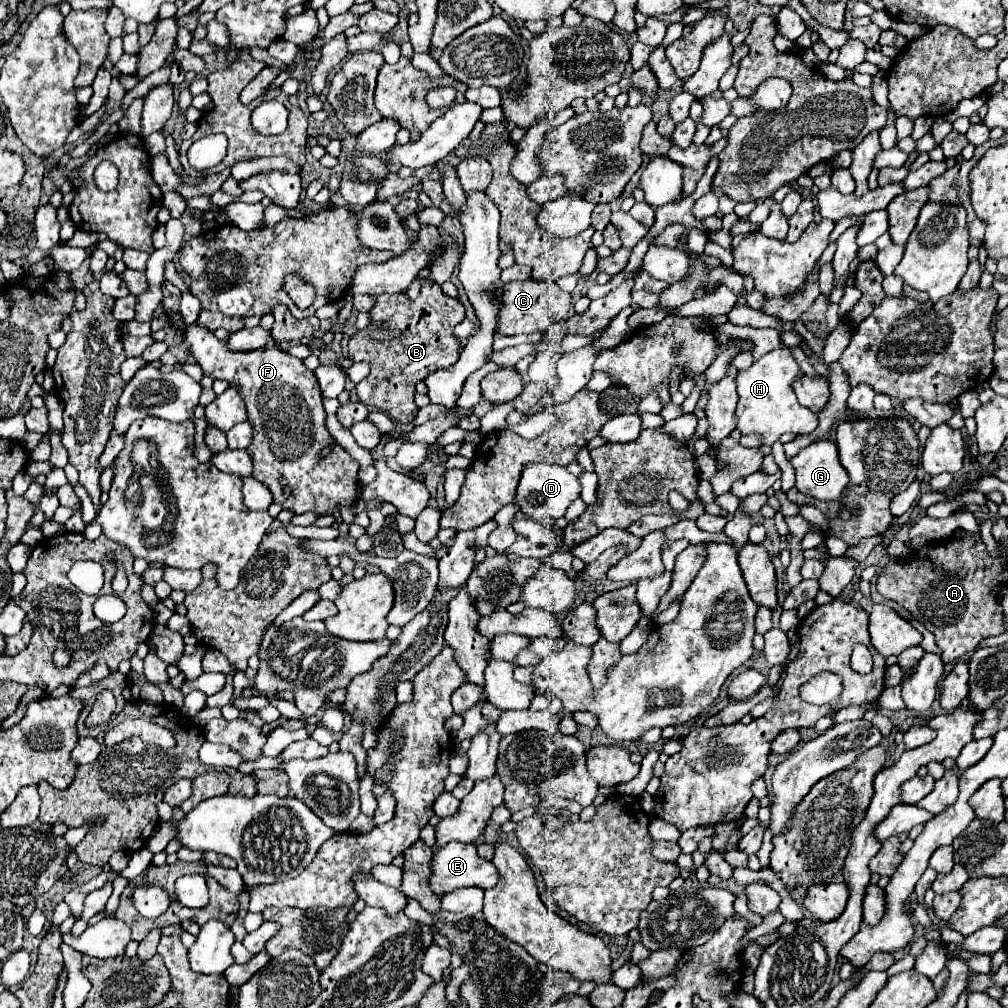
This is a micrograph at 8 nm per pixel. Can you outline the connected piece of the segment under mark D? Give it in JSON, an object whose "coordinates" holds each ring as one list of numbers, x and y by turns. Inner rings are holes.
{"coordinates":[[533,463,523,469,515,503,521,505,521,511,537,521,543,519,559,519,565,515,567,507,579,497,581,485,575,475,571,475,565,467,559,465,547,465,547,463]]}

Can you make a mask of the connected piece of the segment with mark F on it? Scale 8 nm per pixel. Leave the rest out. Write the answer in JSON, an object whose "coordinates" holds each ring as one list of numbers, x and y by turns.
{"coordinates":[[175,319,175,327,181,335,185,335,187,343,191,345,191,353,195,361,201,365,201,369,211,375,213,379,225,379,227,383,235,385,245,399,249,423,253,427,253,443,247,449,253,459,253,477,269,487,273,493,273,501,283,505,283,509,291,509,295,513,307,513,315,511,319,515,331,515,335,505,353,505,357,501,357,469,359,463,351,459,351,455,341,447,333,445,333,453,327,457,321,457,321,447,327,447,331,443,331,433,325,427,325,409,321,405,321,391,317,385,317,379,313,371,309,371,301,359,291,357,287,351,281,351,277,347,263,347,249,353,237,353,229,351,227,343,219,341,209,329,203,329,199,325,185,325,183,319]]}

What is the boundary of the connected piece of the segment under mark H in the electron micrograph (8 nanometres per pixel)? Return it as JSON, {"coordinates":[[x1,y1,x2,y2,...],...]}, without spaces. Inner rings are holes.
{"coordinates":[[781,347,773,349,755,361,749,369,739,373,737,391,739,391,739,405,737,405,737,429,743,435,759,433,765,439,765,445,773,445,783,433,797,433,807,435,815,431,817,417,807,411,807,407,797,403,792,382,803,374,797,365,791,349]]}

